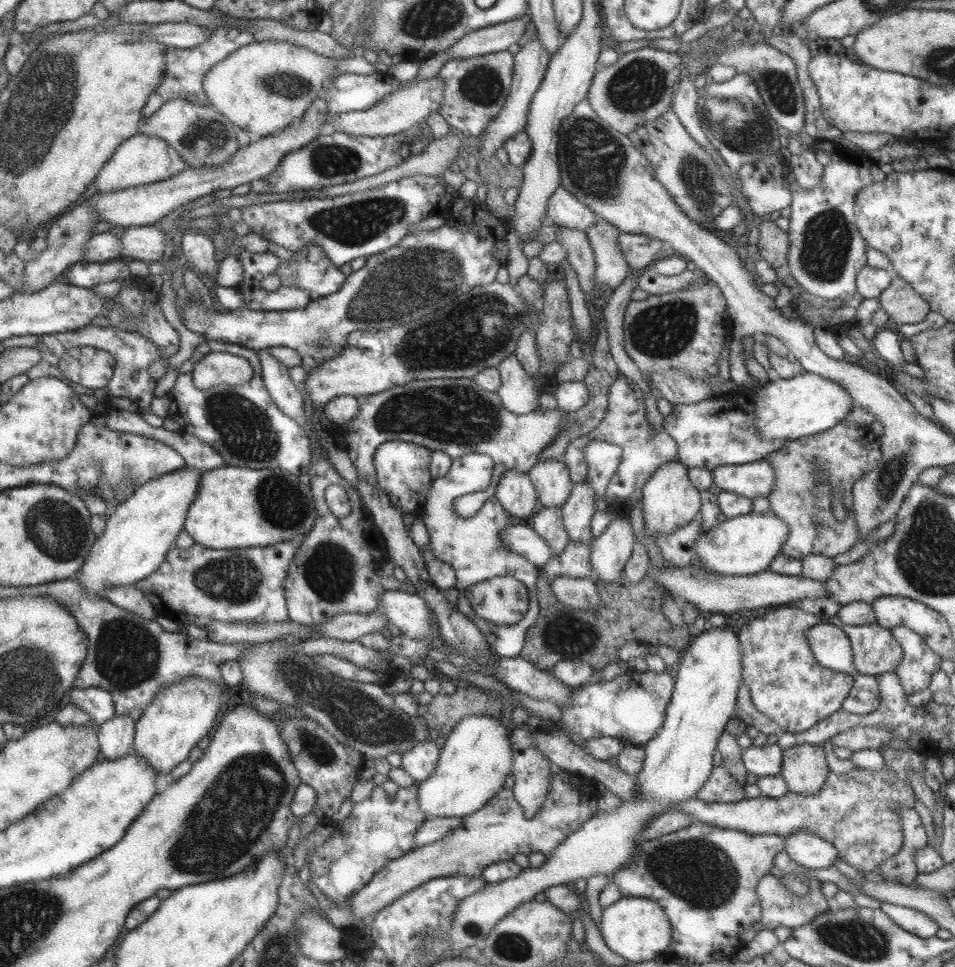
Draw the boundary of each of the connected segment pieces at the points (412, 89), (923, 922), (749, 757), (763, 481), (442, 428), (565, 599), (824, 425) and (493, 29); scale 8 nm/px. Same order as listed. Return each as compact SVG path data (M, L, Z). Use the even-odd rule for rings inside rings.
M433 77L406 85L394 92L386 94L379 102L366 111L351 111L340 115L329 112L324 131L344 132L354 136L388 136L402 133L404 130L413 129L414 126L424 122L432 113L438 113L444 100L444 79Z
M880 902L885 914L903 930L916 934L920 938L930 938L936 936L939 927L936 922L914 908L906 908L906 906L898 906L898 904L890 904L890 902Z
M778 743L754 746L743 749L742 762L746 770L755 776L774 776L782 772L782 747Z
M766 459L740 465L716 466L712 470L714 484L750 500L770 496L776 486L776 471Z
M472 378L416 380L378 394L360 395L358 402L358 415L346 425L330 424L329 432L354 462L359 478L374 488L379 488L374 455L384 442L410 442L430 451L444 452L452 460L472 453L492 458L494 470L490 486L454 500L453 512L464 518L473 517L488 498L495 496L504 472L520 470L527 474L538 462L540 452L568 429L566 413L570 413L558 407L553 410L539 407L528 414L514 414L504 408L497 393L483 390Z
M557 576L550 583L558 602L576 610L594 610L600 606L599 586L592 577L578 579Z
M805 372L793 378L771 380L755 390L756 430L760 439L792 441L824 432L842 422L854 406L852 396L842 386Z
M527 13L508 22L469 32L444 51L448 53L448 60L507 51L509 46L518 43L531 20L531 15Z

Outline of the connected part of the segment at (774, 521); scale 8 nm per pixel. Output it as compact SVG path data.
M771 510L759 513L752 511L742 516L727 518L704 531L696 543L696 556L700 558L702 569L723 575L758 574L770 570L774 557L782 552L786 537L788 537L788 524L780 520Z

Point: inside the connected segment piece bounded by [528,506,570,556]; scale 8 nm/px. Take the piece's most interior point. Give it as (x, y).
(549, 522)

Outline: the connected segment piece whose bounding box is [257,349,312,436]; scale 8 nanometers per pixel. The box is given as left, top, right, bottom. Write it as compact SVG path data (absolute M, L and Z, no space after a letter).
M260 350L257 353L261 363L262 379L272 400L284 414L302 425L309 436L312 428L309 427L305 416L304 394L299 384L295 384L290 379L289 368L278 362L269 350Z

